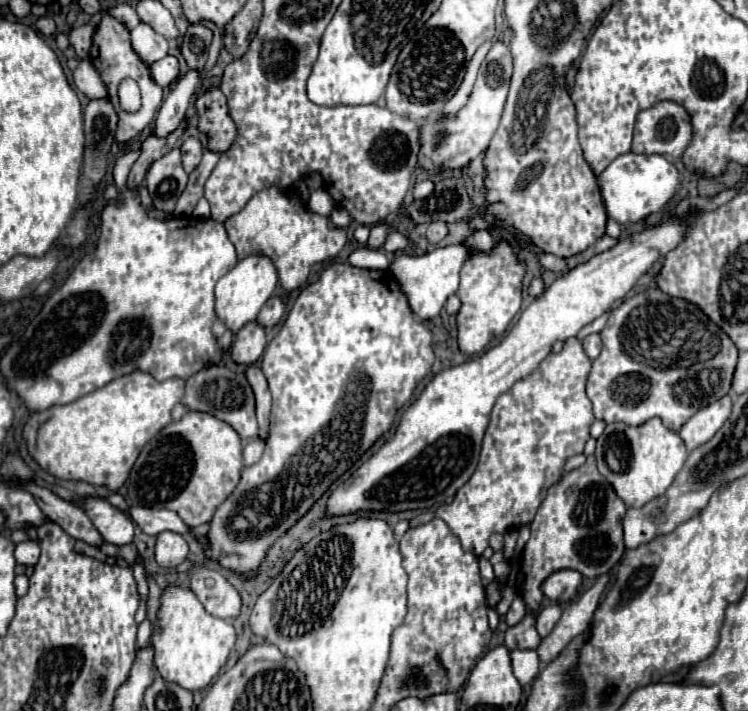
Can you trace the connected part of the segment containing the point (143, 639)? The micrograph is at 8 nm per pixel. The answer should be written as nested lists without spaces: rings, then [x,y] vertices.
[[[143,619],[141,623],[139,623],[139,633],[137,633],[137,647],[145,647],[147,645],[147,641],[149,641],[149,635],[151,635],[151,627],[153,623],[149,621],[149,619]]]

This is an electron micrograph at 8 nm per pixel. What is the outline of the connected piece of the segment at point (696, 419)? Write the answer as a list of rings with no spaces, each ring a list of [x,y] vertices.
[[[729,395],[707,405],[705,409],[697,411],[679,431],[687,449],[693,451],[695,447],[707,443],[723,427],[723,423],[729,419],[729,415],[731,415],[731,397]]]

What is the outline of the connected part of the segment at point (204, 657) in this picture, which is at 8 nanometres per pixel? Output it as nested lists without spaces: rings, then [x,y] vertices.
[[[169,587],[161,597],[155,633],[151,639],[155,649],[155,667],[163,679],[171,679],[189,691],[201,691],[225,665],[235,645],[235,637],[233,625],[209,615],[193,591]]]

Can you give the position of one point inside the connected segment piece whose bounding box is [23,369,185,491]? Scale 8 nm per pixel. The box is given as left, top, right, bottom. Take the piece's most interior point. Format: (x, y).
(97, 438)

